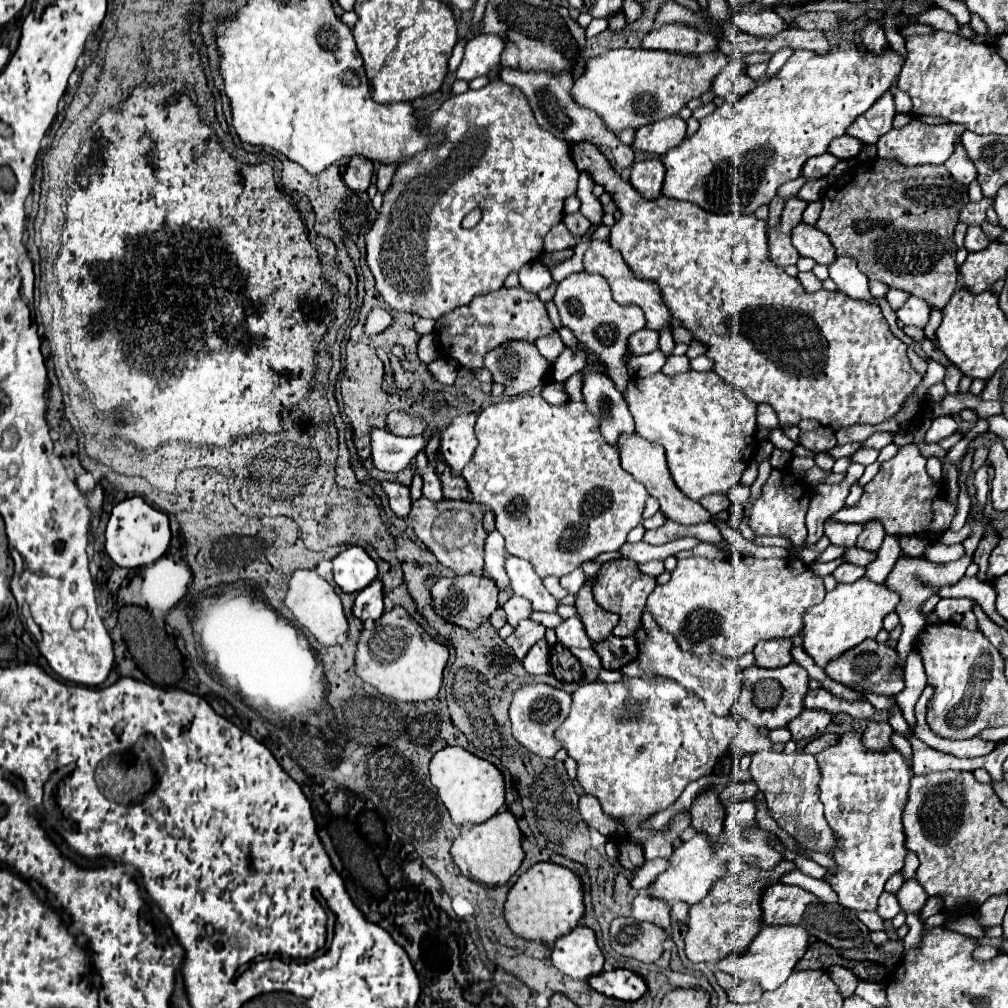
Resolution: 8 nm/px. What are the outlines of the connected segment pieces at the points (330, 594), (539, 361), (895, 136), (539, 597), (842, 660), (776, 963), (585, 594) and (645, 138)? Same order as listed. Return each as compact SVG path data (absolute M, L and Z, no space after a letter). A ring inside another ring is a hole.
M295 570L293 572L289 590L285 596L285 606L293 612L295 620L303 628L307 628L323 646L333 646L339 638L347 636L349 624L347 624L347 616L345 616L345 610L343 610L343 604L341 604L337 592L325 578L321 578L313 570Z
M509 340L485 354L485 368L491 372L493 382L505 384L505 396L513 396L541 384L549 362L537 352L535 344Z
M913 118L903 128L893 128L877 142L879 158L895 160L903 166L919 166L919 164L945 164L945 160L953 154L955 144L959 142L965 128L961 124L925 124L919 118Z
M505 554L505 570L511 578L511 588L517 596L527 598L533 604L533 610L545 610L555 612L557 602L543 586L541 578L535 574L533 566L527 560L521 560L517 556Z
M863 640L857 648L845 652L837 660L831 660L825 666L825 674L835 682L841 682L859 692L875 692L883 696L897 696L905 688L903 668L897 664L897 652L889 644L879 644L877 640Z
M763 926L745 954L731 954L719 960L715 966L727 974L733 974L737 980L757 980L763 990L775 990L789 978L795 964L807 952L807 946L809 932L805 932L801 926Z
M585 582L585 586L579 590L575 606L577 606L577 614L579 614L581 622L585 624L585 630L593 644L611 636L613 628L619 622L619 616L607 612L605 608L601 608L595 602L593 592L591 592L591 582Z
M671 116L653 124L647 124L635 132L633 148L651 152L651 154L665 154L667 150L679 146L685 138L687 124L679 116Z

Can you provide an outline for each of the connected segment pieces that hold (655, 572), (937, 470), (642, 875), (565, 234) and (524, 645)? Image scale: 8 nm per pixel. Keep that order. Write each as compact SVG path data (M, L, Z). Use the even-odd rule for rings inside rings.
M653 560L653 562L645 562L645 564L641 564L639 570L641 570L643 574L649 574L649 576L657 578L665 568L663 568L663 562L661 562L661 560Z
M937 456L927 458L927 472L929 472L929 476L941 486L941 460L939 460Z
M657 858L657 860L645 860L645 864L637 870L635 878L631 880L631 886L641 890L645 888L651 880L655 880L661 872L665 872L665 868L669 868L669 860L667 858Z
M563 222L555 224L549 232L549 236L545 236L545 252L553 252L553 250L565 250L569 247L576 247L581 240L571 236Z
M521 620L519 626L515 628L515 632L507 638L507 646L513 650L515 658L523 660L525 654L529 652L529 648L533 644L537 644L537 640L543 640L545 638L545 632L547 628L543 624L537 624L533 620Z

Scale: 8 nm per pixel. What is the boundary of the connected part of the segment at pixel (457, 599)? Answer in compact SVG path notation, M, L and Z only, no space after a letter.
M465 574L455 578L439 578L437 584L431 588L431 594L433 594L433 608L441 618L445 618L447 622L459 624L471 632L479 628L481 622L489 620L489 616L499 608L499 602L497 602L499 588L495 580L485 576Z

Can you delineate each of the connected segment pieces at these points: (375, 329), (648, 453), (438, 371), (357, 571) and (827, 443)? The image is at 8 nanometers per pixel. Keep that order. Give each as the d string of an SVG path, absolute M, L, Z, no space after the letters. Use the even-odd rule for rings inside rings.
M373 308L371 314L369 314L369 318L367 318L365 332L367 332L369 336L373 336L373 334L383 332L389 324L391 324L391 314L389 314L387 310L383 310L383 308Z
M637 434L633 436L621 436L619 438L619 456L621 456L621 466L633 474L647 490L653 498L659 500L661 504L661 512L673 520L673 522L679 522L683 526L693 526L693 524L701 524L701 522L709 522L711 520L711 514L705 512L705 508L695 502L695 500L689 500L689 496L685 496L675 484L673 484L673 478L671 478L671 472L667 468L667 462L665 462L665 450L659 446L659 444L653 444Z
M437 358L429 364L429 372L443 384L453 384L459 368L461 366L455 360L447 360L447 358Z
M349 546L333 558L333 576L343 592L361 592L377 578L377 562L361 546Z
M819 428L815 432L801 432L799 436L801 446L805 446L811 452L829 452L831 448L837 446L835 442L835 432L831 428Z

